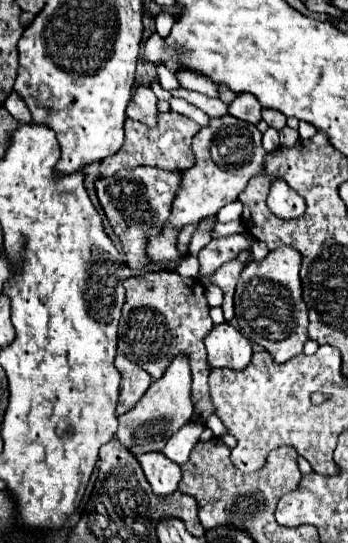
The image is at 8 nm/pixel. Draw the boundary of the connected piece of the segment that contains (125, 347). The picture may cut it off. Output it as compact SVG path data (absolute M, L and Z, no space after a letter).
M157 271L143 277L125 279L123 287L125 303L119 323L119 351L133 359L133 363L149 371L153 379L159 379L177 355L187 355L193 373L191 401L195 413L191 421L205 425L207 417L215 413L207 385L211 367L207 363L207 353L203 347L205 333L209 333L209 329L213 327L213 321L209 317L209 305L205 301L205 287L197 279L189 279L189 283L185 283L181 275L169 271Z

